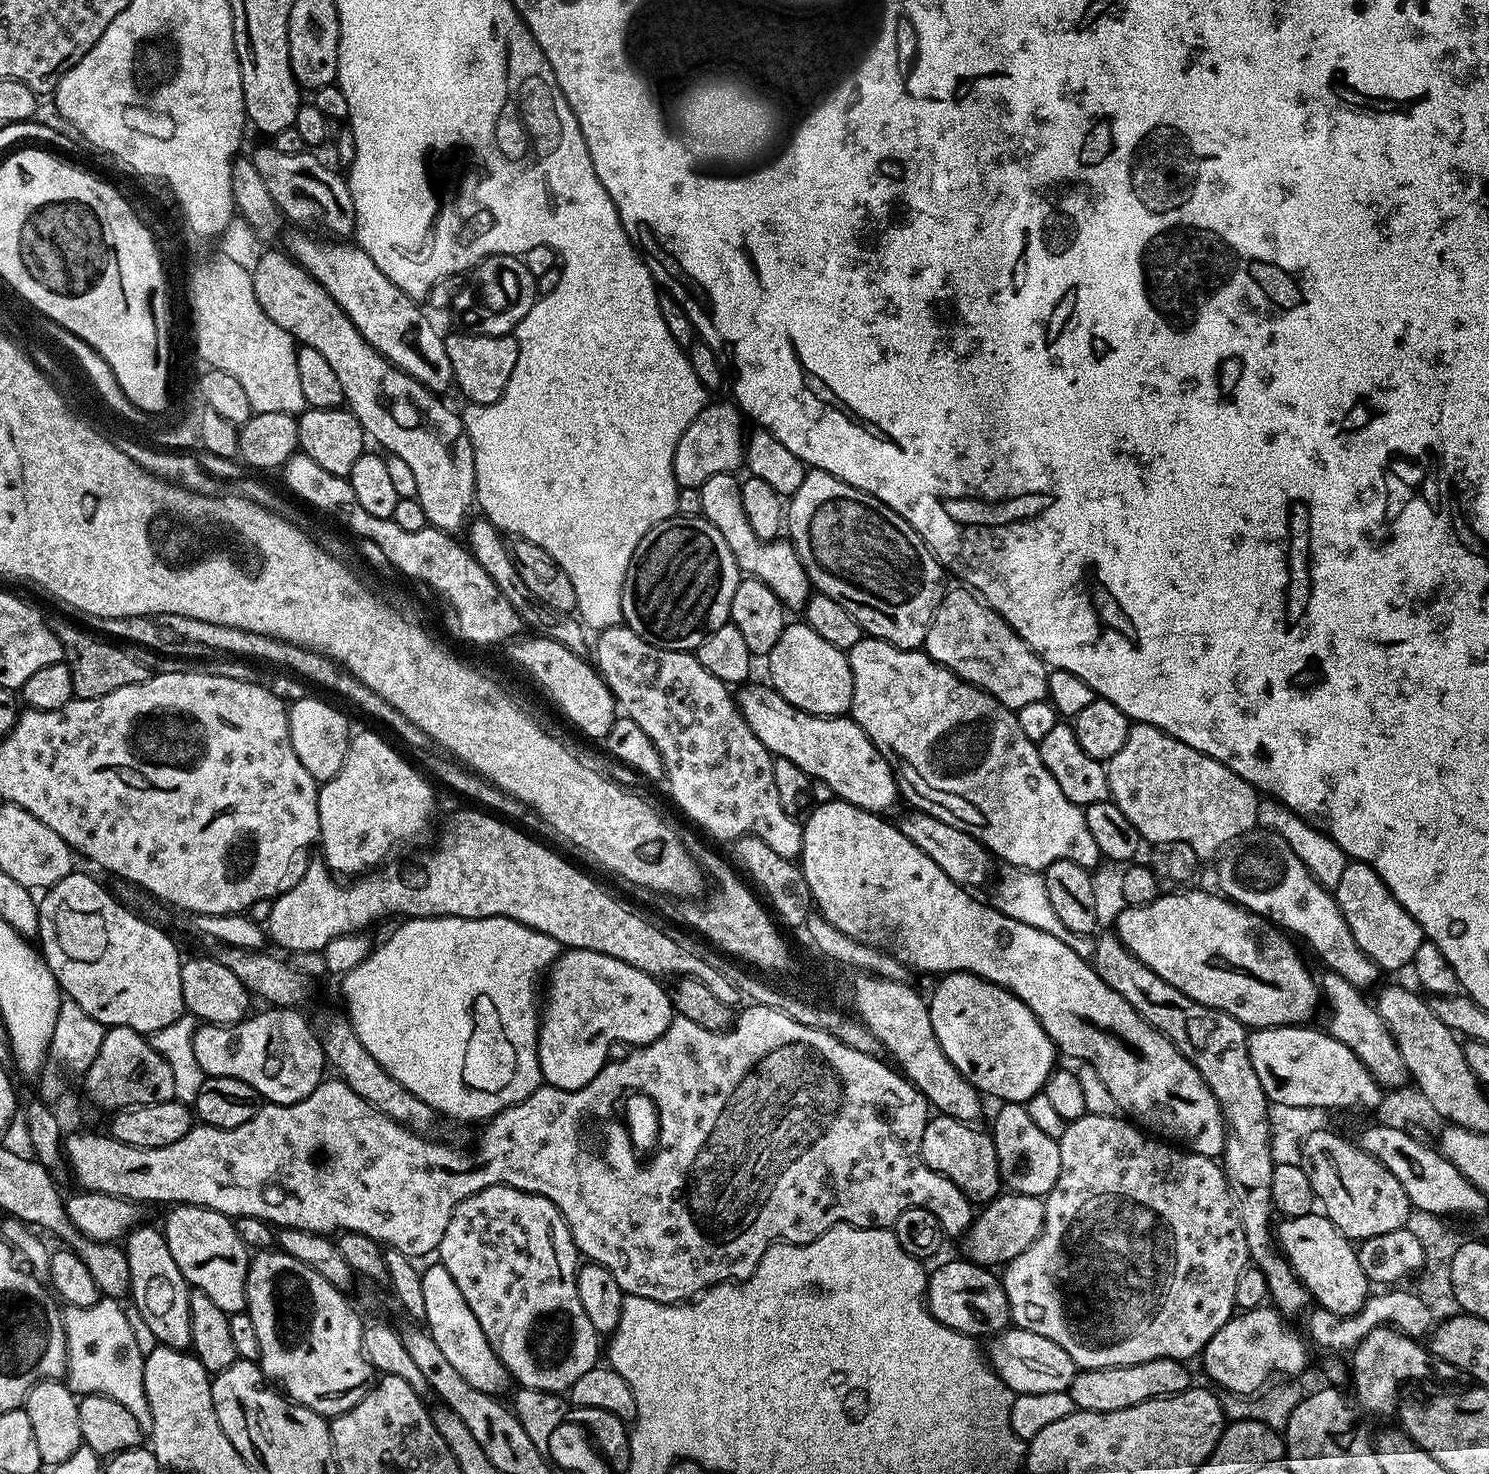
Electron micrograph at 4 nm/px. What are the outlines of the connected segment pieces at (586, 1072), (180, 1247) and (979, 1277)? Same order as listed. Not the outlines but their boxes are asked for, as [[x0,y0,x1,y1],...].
[[536,948,674,1092],[162,1204,250,1314],[926,1258,1009,1338]]

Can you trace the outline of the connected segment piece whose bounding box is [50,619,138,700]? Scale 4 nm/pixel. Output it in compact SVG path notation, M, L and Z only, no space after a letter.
M53 619L50 627L52 633L60 639L60 645L64 647L64 660L72 671L72 694L75 699L102 698L102 694L110 694L110 690L118 690L118 686L136 683L136 660L130 653L123 652L119 643L109 642L91 631L83 632L64 620Z

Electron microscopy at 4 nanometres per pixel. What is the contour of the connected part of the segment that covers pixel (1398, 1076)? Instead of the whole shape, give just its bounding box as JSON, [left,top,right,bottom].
[1322,971,1408,1087]

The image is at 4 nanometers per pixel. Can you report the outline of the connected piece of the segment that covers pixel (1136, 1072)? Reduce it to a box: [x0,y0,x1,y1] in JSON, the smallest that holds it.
[798,798,1226,1158]

